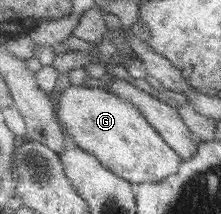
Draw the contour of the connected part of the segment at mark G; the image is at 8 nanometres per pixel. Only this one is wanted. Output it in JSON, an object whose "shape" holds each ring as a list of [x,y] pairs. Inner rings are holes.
{"shape":[[[72,85],[61,93],[57,117],[70,136],[70,143],[93,153],[105,168],[128,180],[134,187],[158,183],[178,174],[183,158],[129,101],[100,88]]]}

